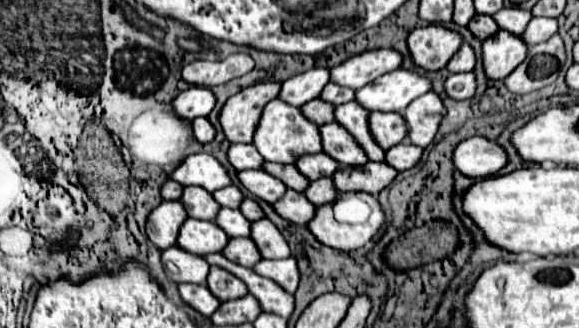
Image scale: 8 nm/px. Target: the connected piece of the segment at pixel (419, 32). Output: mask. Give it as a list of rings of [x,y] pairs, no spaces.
[[[424,26],[408,34],[408,50],[412,62],[428,72],[444,68],[460,44],[460,34],[444,26]]]

